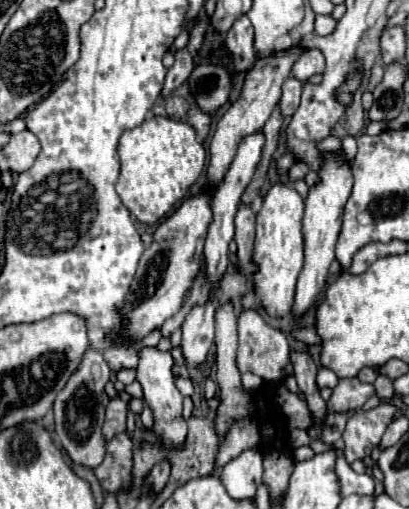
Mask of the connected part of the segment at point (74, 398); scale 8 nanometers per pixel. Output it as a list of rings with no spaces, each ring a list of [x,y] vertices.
[[[87,349],[81,357],[81,365],[61,393],[55,399],[55,433],[63,445],[63,449],[69,453],[69,457],[75,463],[97,467],[105,457],[105,441],[101,437],[101,425],[105,419],[105,407],[109,403],[109,397],[105,393],[105,385],[109,381],[109,367],[101,355],[101,351]]]

